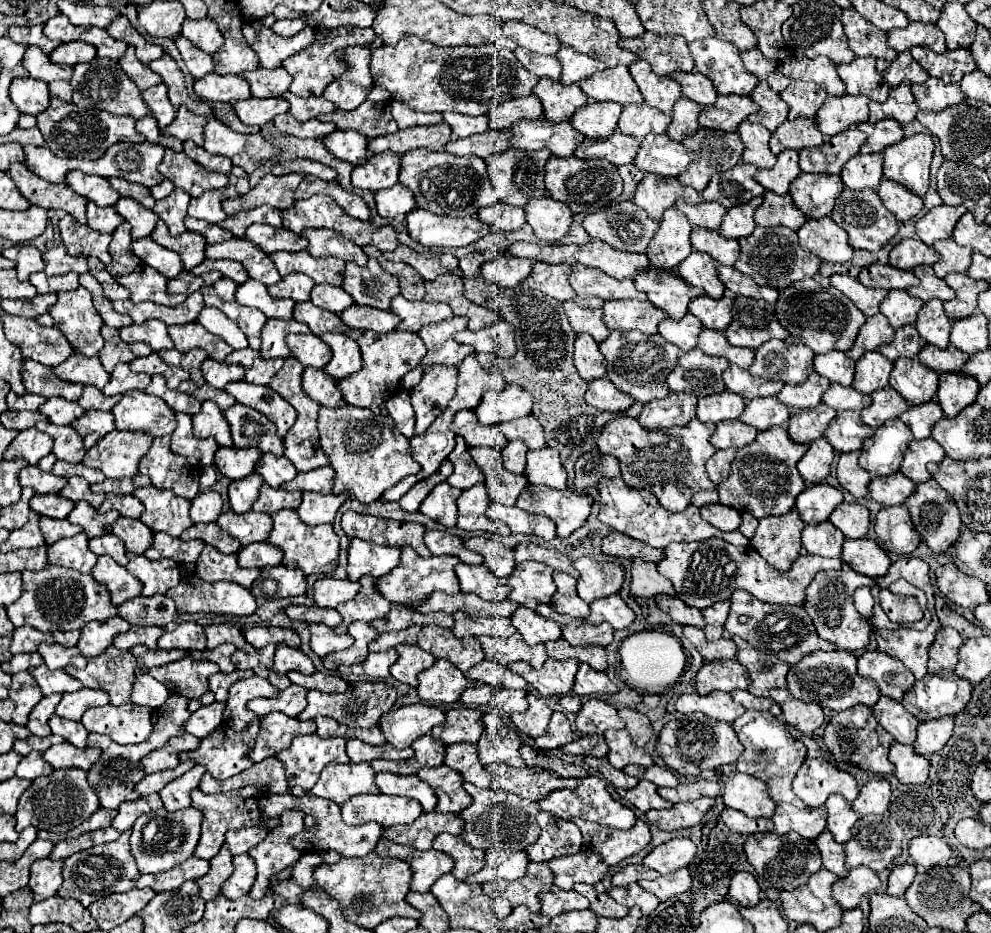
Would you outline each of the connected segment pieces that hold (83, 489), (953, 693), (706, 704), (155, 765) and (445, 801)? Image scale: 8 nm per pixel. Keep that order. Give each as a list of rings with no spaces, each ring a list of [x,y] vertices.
[[[71,477],[69,479],[69,483],[63,487],[63,491],[59,493],[61,497],[65,497],[65,499],[71,499],[71,501],[81,501],[81,499],[85,499],[87,503],[91,503],[91,507],[99,507],[101,503],[103,503],[103,499],[105,499],[105,495],[103,493],[93,493],[91,489],[89,489],[89,483],[87,483],[87,479],[83,479],[83,477]]]
[[[953,671],[927,673],[905,691],[903,707],[915,715],[917,721],[931,721],[953,717],[965,709],[971,699],[971,685]]]
[[[713,691],[709,695],[681,695],[675,703],[677,711],[679,713],[695,713],[695,711],[701,711],[713,719],[719,719],[719,721],[727,721],[731,723],[735,717],[743,715],[745,713],[745,707],[735,703],[731,699],[729,693],[723,693],[723,691]]]
[[[183,733],[179,737],[171,737],[163,747],[145,755],[141,759],[141,767],[145,773],[155,773],[155,771],[177,767],[179,765],[179,753],[195,751],[197,745],[199,745],[199,739],[189,735],[189,733]]]
[[[447,765],[435,767],[435,769],[421,769],[417,777],[425,783],[429,783],[437,795],[437,809],[435,811],[451,811],[451,813],[461,813],[465,807],[471,805],[471,795],[463,789],[463,777],[453,771]]]

